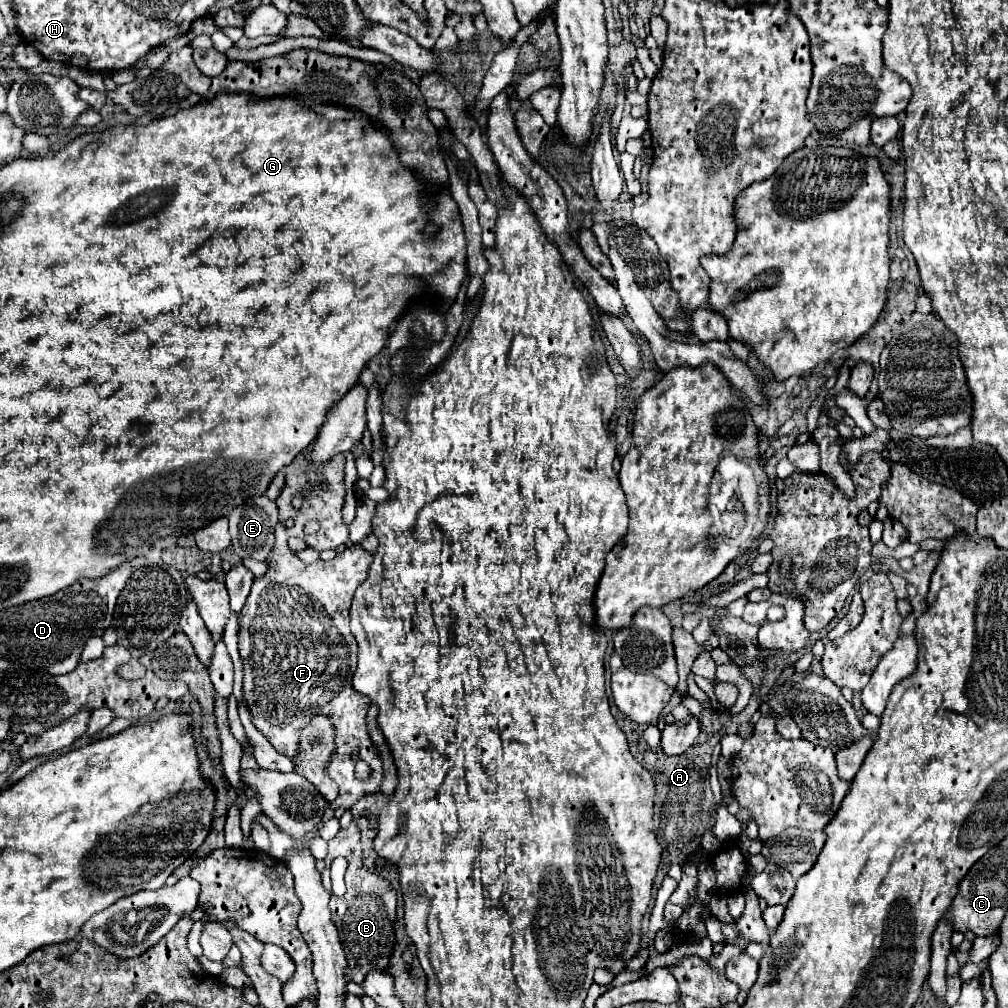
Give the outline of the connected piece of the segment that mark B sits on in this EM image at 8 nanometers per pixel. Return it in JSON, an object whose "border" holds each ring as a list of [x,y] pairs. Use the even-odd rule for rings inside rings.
{"border":[[[350,823],[346,829],[340,829],[338,835],[330,841],[326,855],[326,869],[322,871],[322,883],[330,891],[330,863],[334,857],[344,855],[348,861],[346,869],[346,893],[342,897],[330,897],[332,921],[338,927],[348,967],[346,979],[354,983],[362,983],[366,973],[372,969],[386,969],[386,957],[394,947],[394,919],[396,919],[396,891],[392,885],[370,873],[362,863],[362,845],[360,845],[360,829],[356,823]]]}

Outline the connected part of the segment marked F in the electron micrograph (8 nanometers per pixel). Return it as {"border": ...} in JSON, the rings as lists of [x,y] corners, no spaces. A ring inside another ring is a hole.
{"border":[[[276,525],[276,543],[272,553],[268,555],[270,569],[264,577],[254,579],[252,591],[248,595],[248,601],[240,613],[240,631],[238,631],[238,649],[244,663],[244,699],[252,713],[252,721],[258,731],[270,739],[270,743],[276,747],[278,753],[292,757],[298,749],[298,733],[304,729],[304,725],[316,715],[324,713],[330,717],[330,721],[336,727],[336,753],[330,761],[328,775],[338,783],[340,791],[334,803],[356,803],[366,793],[376,793],[382,781],[382,761],[372,747],[372,741],[368,737],[366,729],[366,711],[370,705],[370,699],[356,693],[352,689],[352,671],[356,669],[356,641],[350,631],[350,603],[354,597],[354,591],[358,585],[368,577],[368,569],[372,565],[372,553],[368,553],[362,547],[348,547],[342,549],[338,557],[332,561],[316,561],[314,565],[306,565],[300,561],[294,553],[288,549],[288,531],[282,525]],[[300,615],[312,615],[318,617],[306,619],[306,633],[300,633]],[[352,749],[358,749],[360,759],[368,763],[372,769],[368,779],[356,779],[354,773],[354,761],[350,759]]]}

